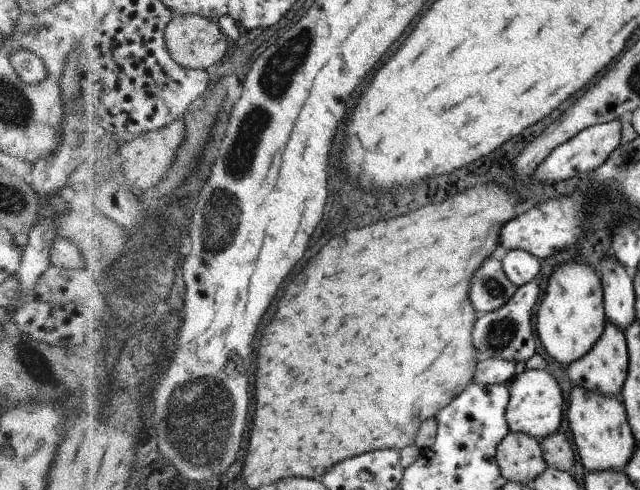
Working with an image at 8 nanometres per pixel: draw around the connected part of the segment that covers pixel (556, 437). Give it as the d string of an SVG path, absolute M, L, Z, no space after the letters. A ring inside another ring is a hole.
M554 432L540 440L541 449L548 468L557 467L558 470L573 470L577 467L574 462L574 450L570 438L564 432Z

